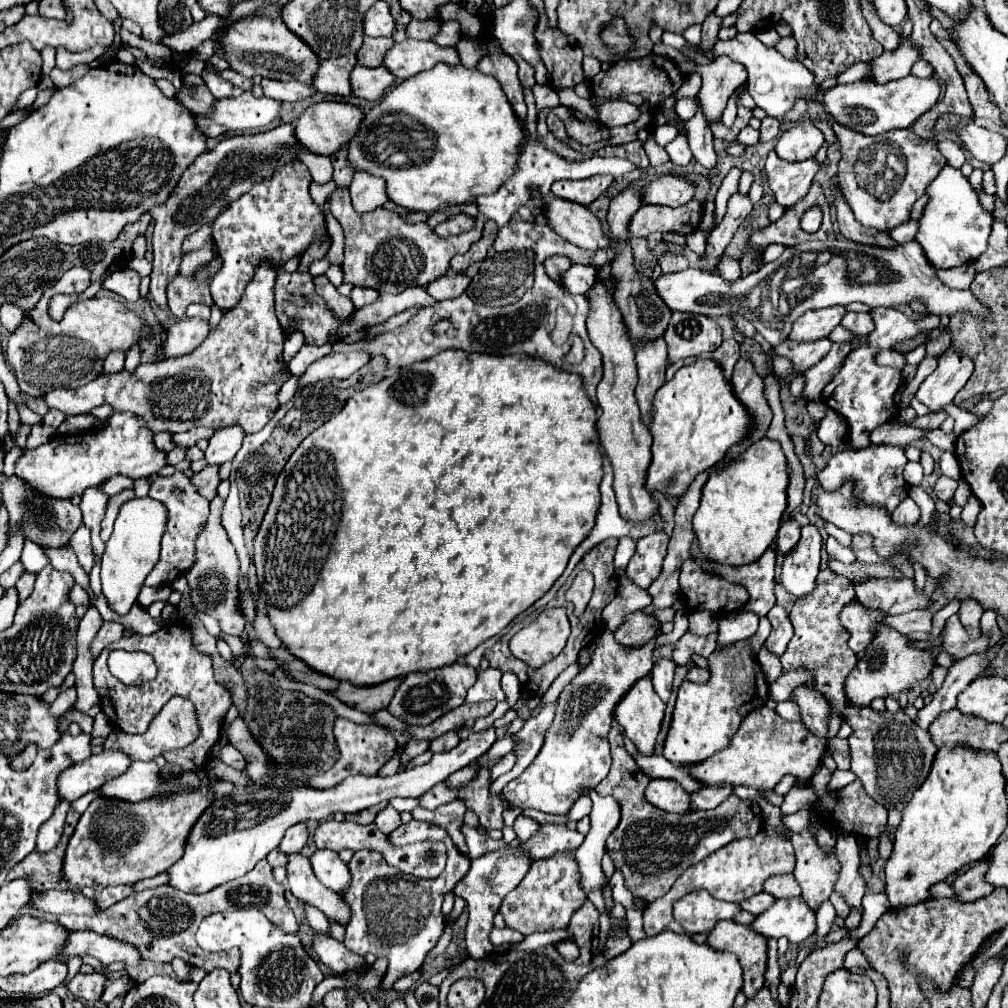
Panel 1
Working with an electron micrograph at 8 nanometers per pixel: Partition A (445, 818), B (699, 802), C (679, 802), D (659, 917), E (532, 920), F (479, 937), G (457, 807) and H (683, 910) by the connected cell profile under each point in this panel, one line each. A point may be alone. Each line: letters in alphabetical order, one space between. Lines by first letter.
A G
B
C
D
E
F
H

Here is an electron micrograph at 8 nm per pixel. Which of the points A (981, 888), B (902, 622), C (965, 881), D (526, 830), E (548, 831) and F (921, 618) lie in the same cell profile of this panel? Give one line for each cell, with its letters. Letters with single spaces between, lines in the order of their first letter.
A C
B F
D
E

